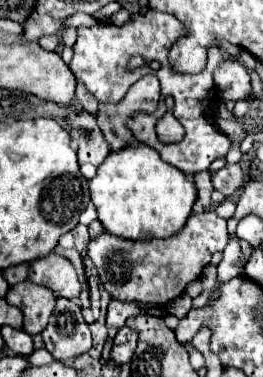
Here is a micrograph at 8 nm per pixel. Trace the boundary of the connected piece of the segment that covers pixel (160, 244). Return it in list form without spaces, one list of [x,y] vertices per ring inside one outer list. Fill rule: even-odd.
[[[214,210],[192,214],[186,226],[170,238],[152,238],[152,240],[124,240],[108,232],[90,240],[88,256],[100,272],[100,280],[108,294],[120,302],[142,302],[166,306],[170,300],[184,294],[186,284],[198,280],[202,268],[210,262],[212,254],[222,250],[228,242],[226,220],[220,218]]]

